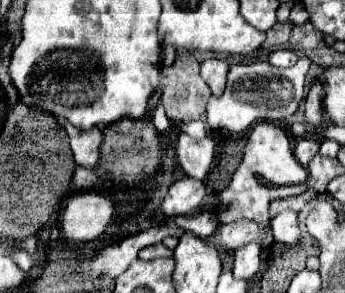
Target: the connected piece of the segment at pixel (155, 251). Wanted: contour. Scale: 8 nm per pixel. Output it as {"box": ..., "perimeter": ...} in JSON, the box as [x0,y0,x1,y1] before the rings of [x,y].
{"box":[138,243,172,259],"perimeter":[[[158,243],[158,245],[150,245],[150,247],[146,247],[146,249],[142,249],[142,253],[138,253],[138,259],[156,259],[156,257],[170,257],[172,255],[172,251],[170,249],[166,249],[162,243]]]}

